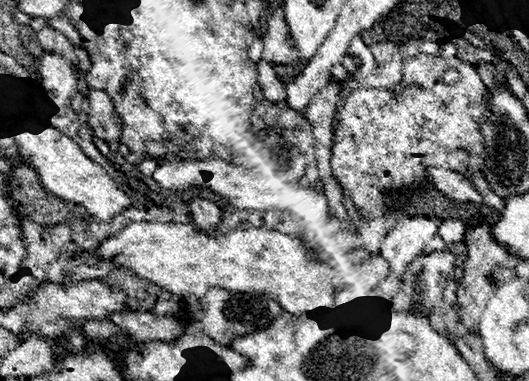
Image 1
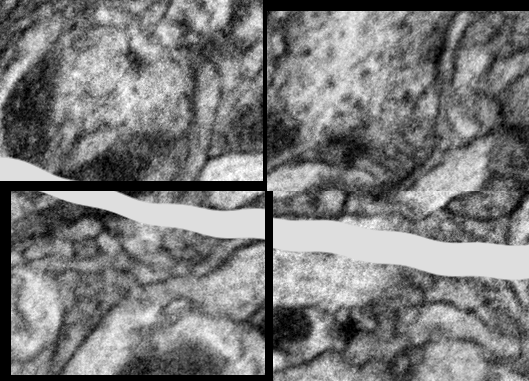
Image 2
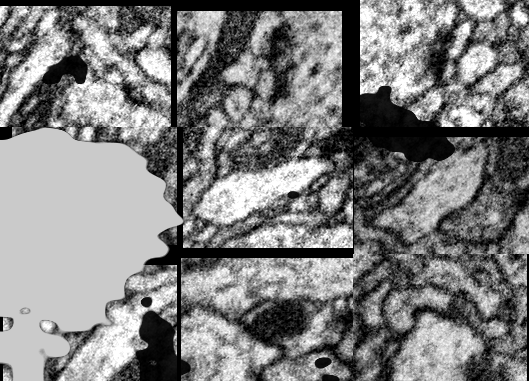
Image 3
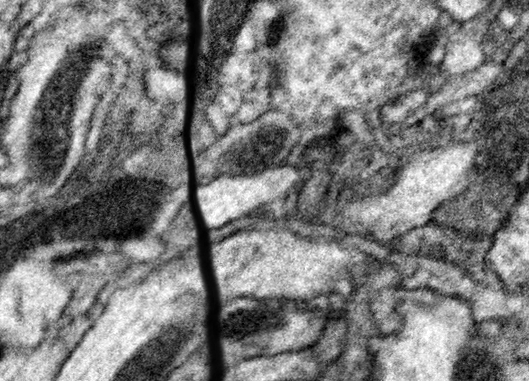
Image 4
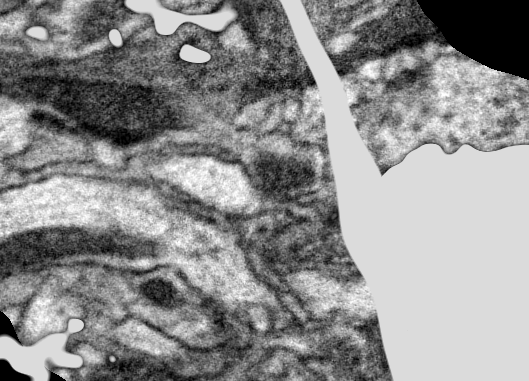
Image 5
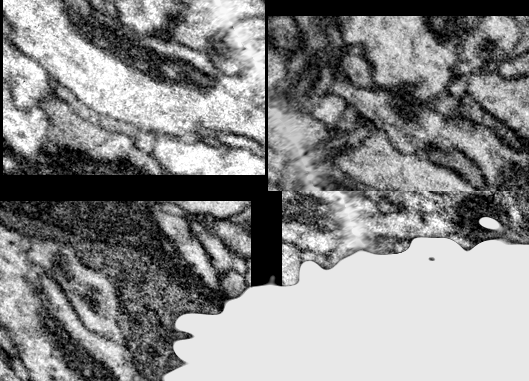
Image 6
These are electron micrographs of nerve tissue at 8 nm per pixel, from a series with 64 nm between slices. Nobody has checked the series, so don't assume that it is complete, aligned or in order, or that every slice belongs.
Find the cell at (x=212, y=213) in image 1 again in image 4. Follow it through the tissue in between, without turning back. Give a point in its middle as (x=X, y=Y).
(x=311, y=195)

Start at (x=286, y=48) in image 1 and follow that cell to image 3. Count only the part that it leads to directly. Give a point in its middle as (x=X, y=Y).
(x=243, y=72)

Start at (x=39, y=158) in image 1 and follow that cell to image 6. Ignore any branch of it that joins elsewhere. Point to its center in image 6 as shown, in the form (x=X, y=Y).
(x=430, y=188)

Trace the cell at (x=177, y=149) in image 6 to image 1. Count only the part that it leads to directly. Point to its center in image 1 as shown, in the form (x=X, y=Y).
(x=246, y=190)

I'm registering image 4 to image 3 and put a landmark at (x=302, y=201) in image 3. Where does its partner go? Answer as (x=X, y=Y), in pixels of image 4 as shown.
(x=278, y=209)

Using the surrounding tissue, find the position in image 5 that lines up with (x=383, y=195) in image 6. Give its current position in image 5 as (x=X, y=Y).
(x=326, y=243)

